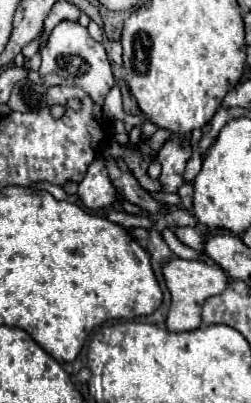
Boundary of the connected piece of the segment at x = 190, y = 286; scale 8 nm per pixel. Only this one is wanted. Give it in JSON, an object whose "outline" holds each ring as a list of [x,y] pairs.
{"outline":[[[174,257],[170,263],[164,265],[164,279],[166,285],[170,289],[172,295],[172,305],[168,311],[168,319],[166,319],[166,327],[168,331],[192,331],[198,329],[202,319],[202,305],[208,297],[218,295],[226,289],[228,285],[228,275],[222,271],[220,265],[216,263],[208,263],[208,261],[186,261],[180,257]]]}

